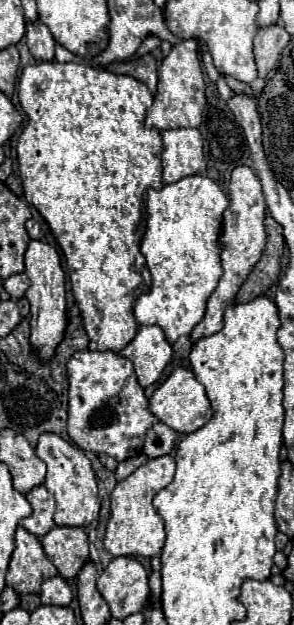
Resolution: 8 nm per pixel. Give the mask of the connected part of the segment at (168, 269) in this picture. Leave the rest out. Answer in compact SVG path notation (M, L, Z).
M191 175L177 183L163 185L163 189L149 189L147 191L147 227L141 239L141 253L147 259L147 267L151 271L151 287L147 293L139 295L135 301L135 319L139 325L159 325L165 331L165 339L175 343L181 335L191 335L195 325L205 315L205 303L209 295L215 291L223 271L219 261L219 231L223 211L229 207L229 199L225 193L213 183L209 177Z

